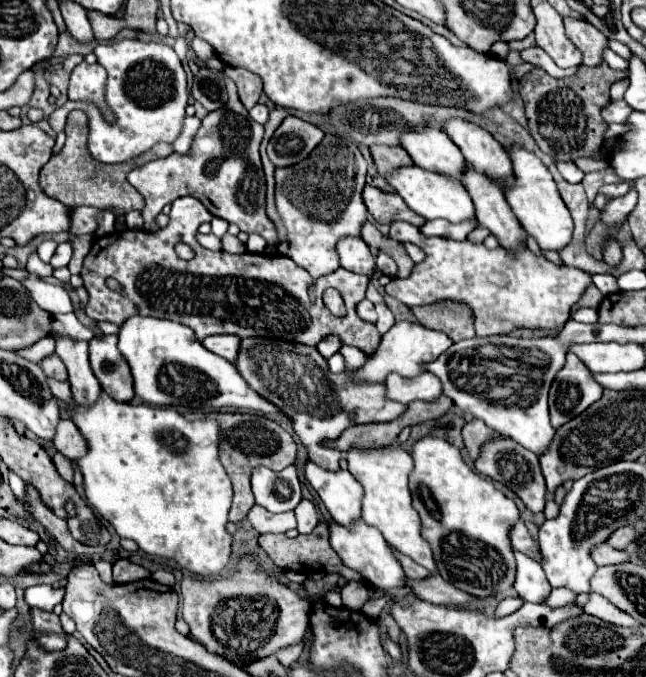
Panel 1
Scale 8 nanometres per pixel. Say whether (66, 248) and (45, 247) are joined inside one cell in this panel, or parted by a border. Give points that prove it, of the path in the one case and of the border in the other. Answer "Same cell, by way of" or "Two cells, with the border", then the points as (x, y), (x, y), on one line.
Two cells, with the border (49, 263), (50, 259), (52, 259), (54, 253), (56, 252), (57, 245)

